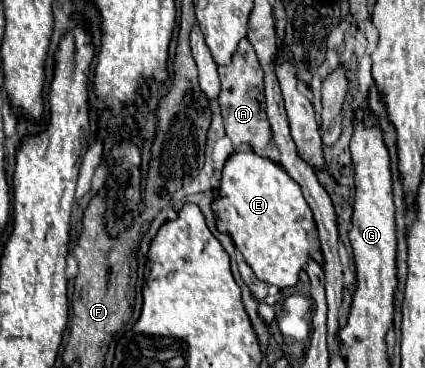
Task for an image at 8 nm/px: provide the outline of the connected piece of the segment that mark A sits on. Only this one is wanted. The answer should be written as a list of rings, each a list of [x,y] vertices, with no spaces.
[[[247,39],[239,41],[237,51],[231,57],[229,65],[221,65],[219,69],[219,79],[221,79],[221,95],[219,95],[219,105],[221,105],[221,115],[223,115],[223,127],[227,137],[233,143],[233,151],[241,147],[249,147],[255,151],[265,151],[271,149],[273,135],[269,129],[269,119],[265,113],[265,95],[263,95],[263,71],[259,67],[255,49]]]

